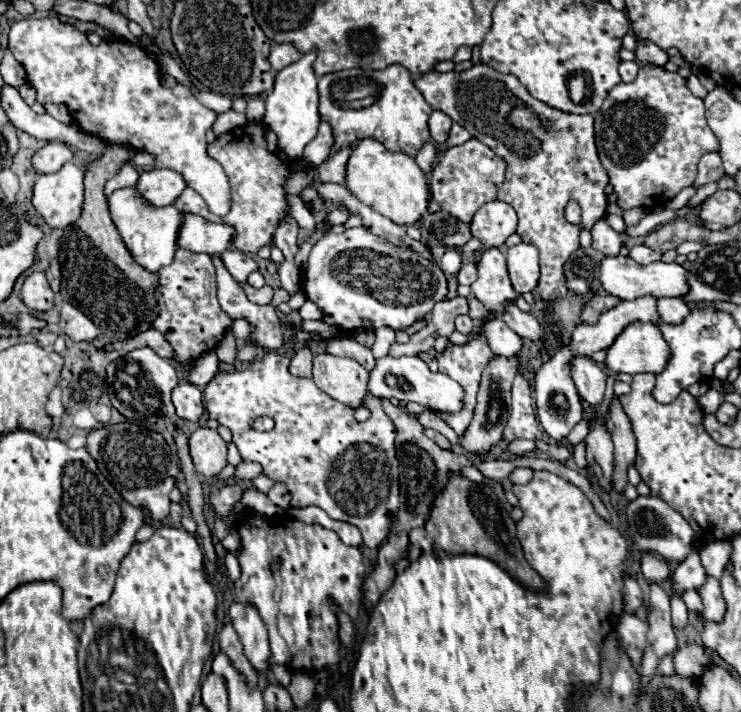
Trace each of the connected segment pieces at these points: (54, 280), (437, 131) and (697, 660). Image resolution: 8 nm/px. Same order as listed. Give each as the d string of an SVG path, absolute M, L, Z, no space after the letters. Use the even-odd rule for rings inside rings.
M52 260L50 262L50 266L46 270L46 278L48 278L52 290L58 292L60 290L60 264L58 264L58 260Z
M434 110L434 112L430 114L428 128L430 128L430 136L432 136L432 140L434 140L436 144L442 144L442 142L448 138L450 126L452 126L452 120L450 120L450 116L446 116L444 112Z
M696 644L680 646L674 654L674 670L684 678L700 678L706 664L710 664L710 658L704 654L704 648Z

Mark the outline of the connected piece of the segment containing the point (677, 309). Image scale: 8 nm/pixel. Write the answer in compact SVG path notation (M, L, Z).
M660 298L656 306L660 318L668 324L680 324L680 320L684 320L684 316L688 316L690 312L682 298Z

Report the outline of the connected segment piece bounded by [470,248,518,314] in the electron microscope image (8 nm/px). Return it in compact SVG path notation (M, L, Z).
M488 248L480 254L476 268L478 280L470 286L472 294L484 302L490 314L502 312L502 302L514 300L518 296L510 284L504 254L498 248Z

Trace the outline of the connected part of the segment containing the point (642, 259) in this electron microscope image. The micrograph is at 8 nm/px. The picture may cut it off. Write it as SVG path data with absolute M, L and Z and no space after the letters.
M634 246L634 248L630 250L630 258L632 258L632 260L636 260L638 264L650 264L650 262L660 260L660 258L662 258L662 254L658 254L658 252L650 250L648 246Z

